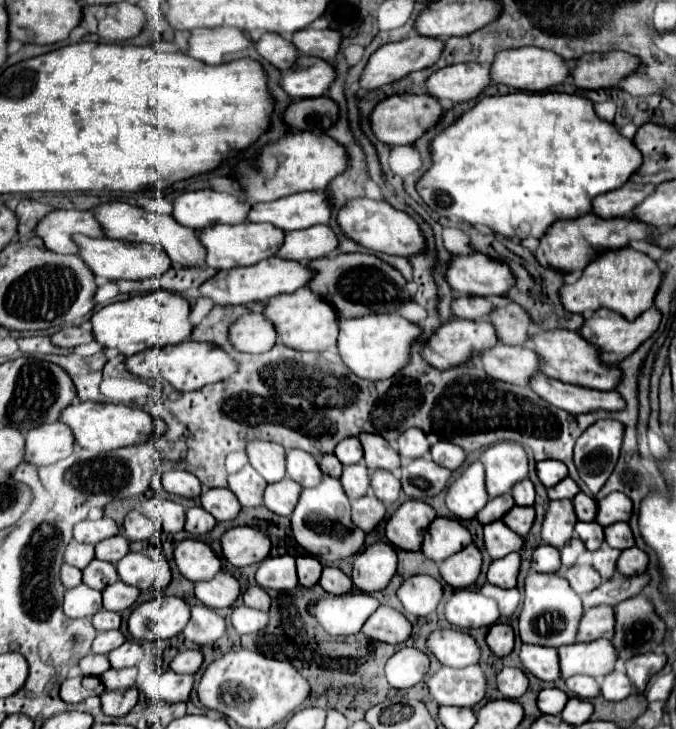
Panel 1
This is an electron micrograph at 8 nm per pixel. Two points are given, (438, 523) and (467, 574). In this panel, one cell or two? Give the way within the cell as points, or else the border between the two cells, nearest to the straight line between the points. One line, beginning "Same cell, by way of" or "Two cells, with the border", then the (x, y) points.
Two cells, with the border (438, 563), (446, 560), (453, 554), (457, 554), (457, 552), (460, 552), (472, 543)

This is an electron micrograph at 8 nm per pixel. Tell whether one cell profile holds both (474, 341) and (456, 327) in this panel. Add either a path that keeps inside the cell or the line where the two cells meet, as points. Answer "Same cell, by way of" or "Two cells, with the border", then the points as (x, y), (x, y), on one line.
Same cell, by way of (472, 337)

